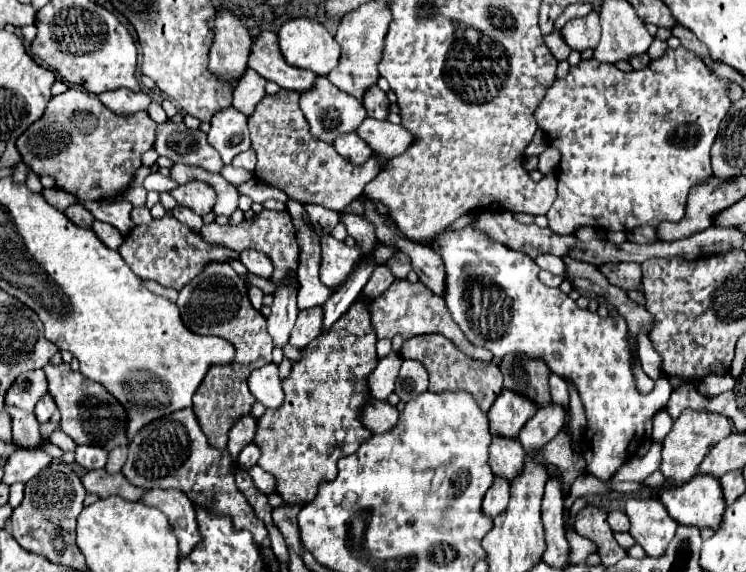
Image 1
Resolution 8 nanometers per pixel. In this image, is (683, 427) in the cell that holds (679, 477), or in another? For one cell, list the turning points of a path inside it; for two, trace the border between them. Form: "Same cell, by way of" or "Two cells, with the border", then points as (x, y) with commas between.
Same cell, by way of (684, 470)

